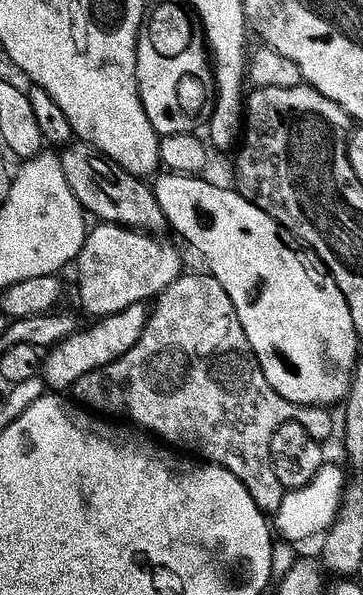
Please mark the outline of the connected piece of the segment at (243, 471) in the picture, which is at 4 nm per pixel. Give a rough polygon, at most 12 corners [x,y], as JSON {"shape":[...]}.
{"shape":[[181,274],[132,350],[75,384],[96,414],[230,470],[265,514],[268,384],[230,294]]}

